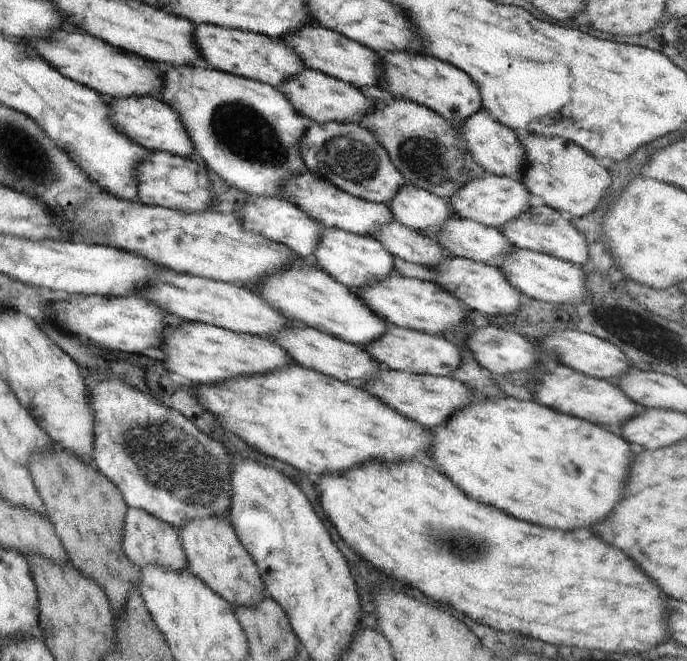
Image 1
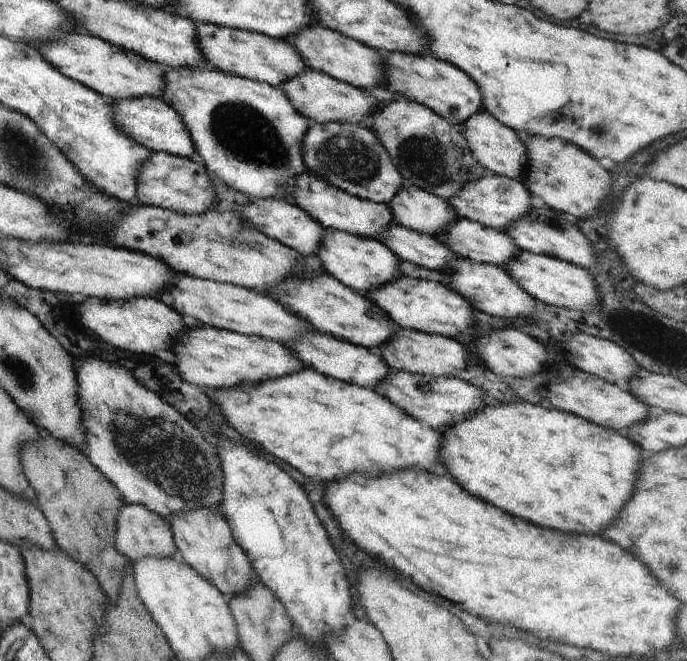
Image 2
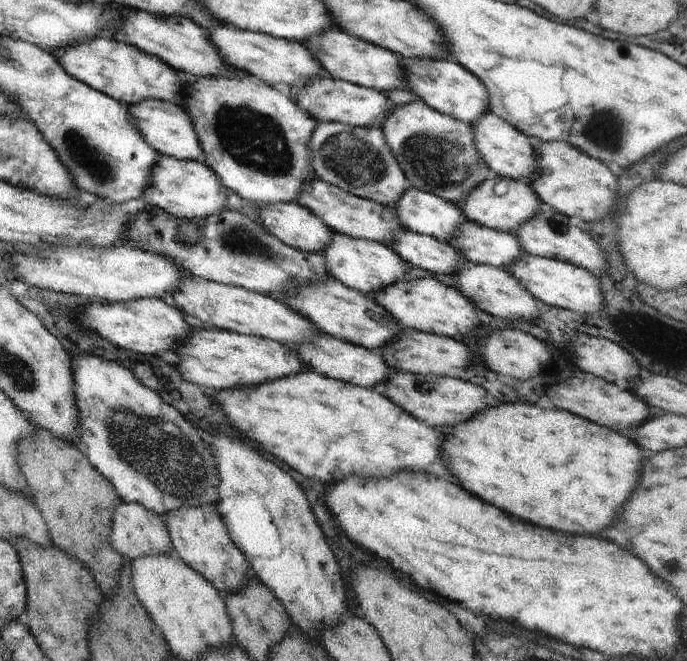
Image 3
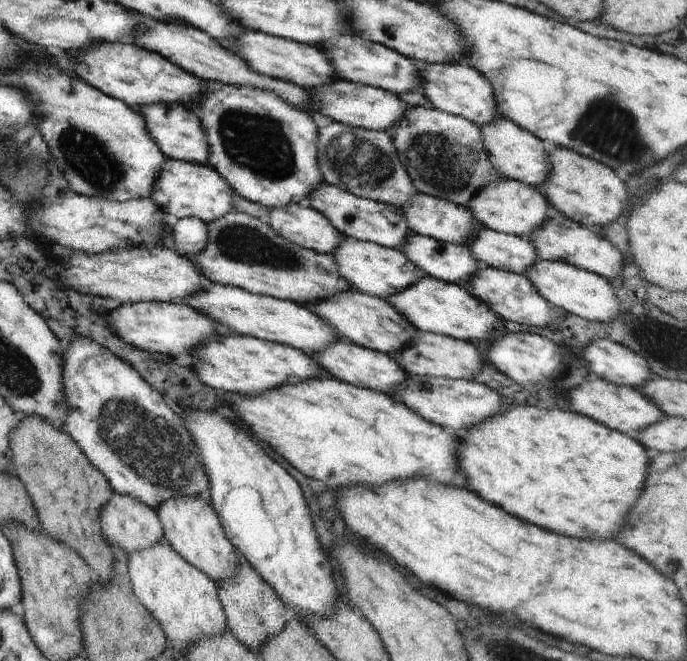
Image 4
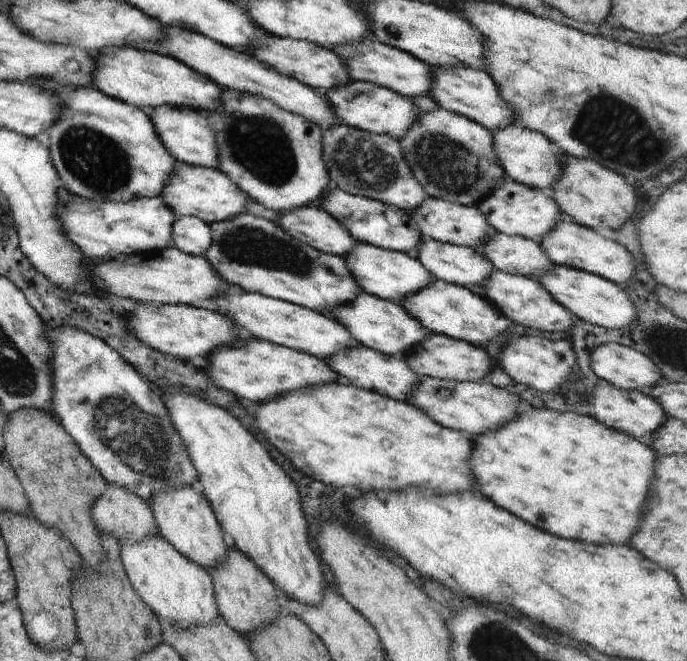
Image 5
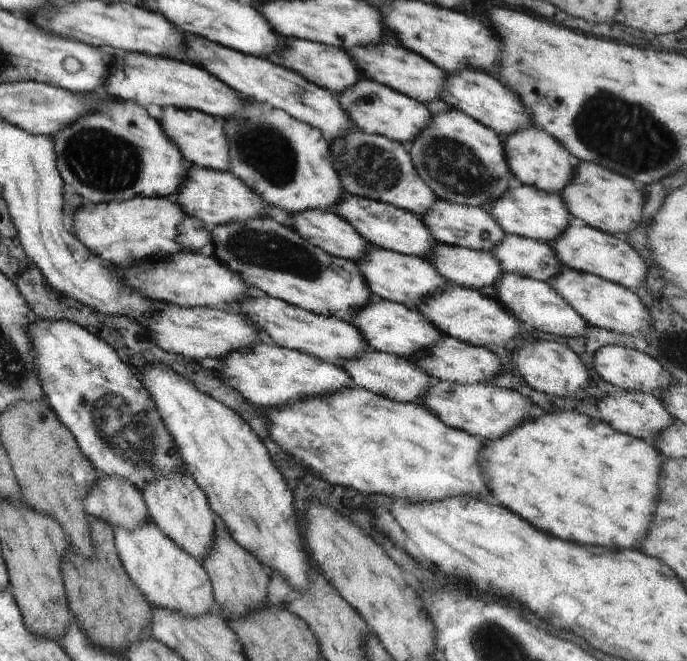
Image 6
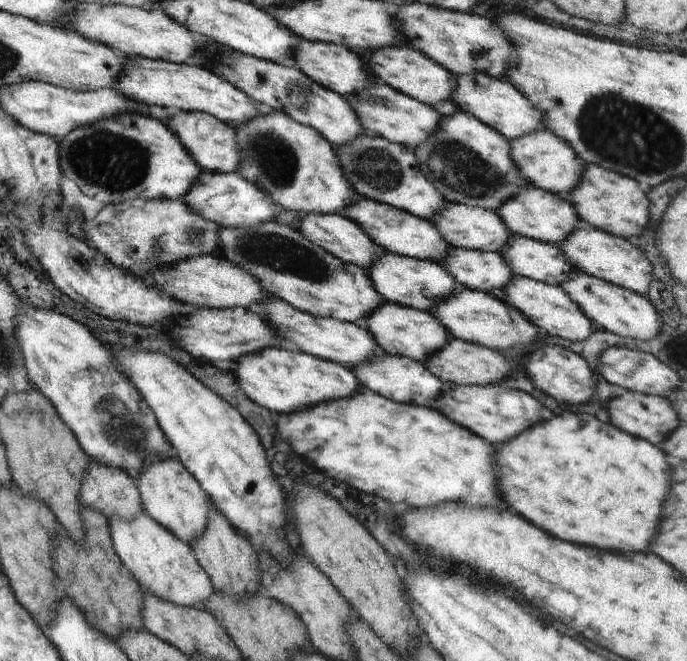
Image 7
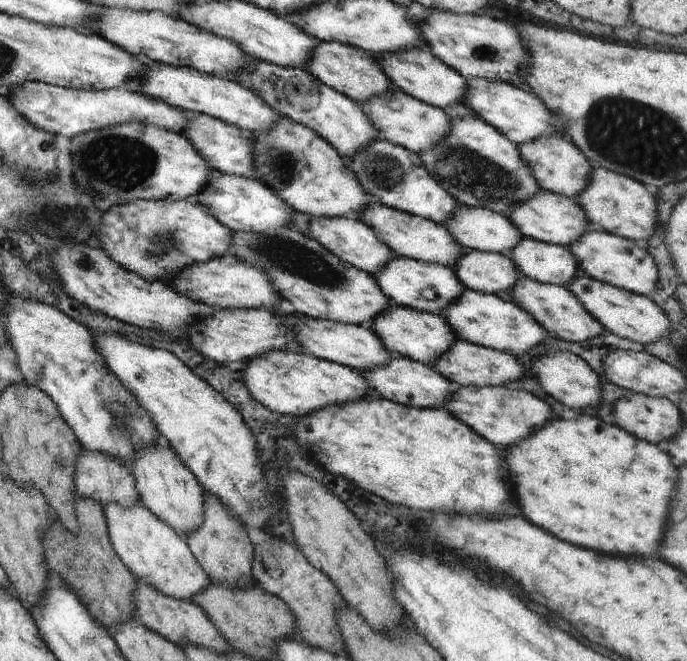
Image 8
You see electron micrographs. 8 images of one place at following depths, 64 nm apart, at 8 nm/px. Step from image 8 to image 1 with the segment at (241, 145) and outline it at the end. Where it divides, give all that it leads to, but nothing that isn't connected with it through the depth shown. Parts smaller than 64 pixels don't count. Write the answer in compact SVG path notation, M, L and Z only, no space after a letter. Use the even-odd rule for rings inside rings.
M132 95L107 100L111 125L126 139L139 144L148 151L168 151L170 154L188 157L194 154L191 140L177 112L164 101L150 95Z

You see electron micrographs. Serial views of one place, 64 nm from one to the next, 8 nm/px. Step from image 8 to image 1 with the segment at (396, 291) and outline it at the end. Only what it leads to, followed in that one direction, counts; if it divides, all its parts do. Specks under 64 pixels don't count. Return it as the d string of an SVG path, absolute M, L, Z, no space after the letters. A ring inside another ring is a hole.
M320 224L320 236L312 258L318 267L334 280L351 290L360 290L366 285L381 281L394 271L394 257L370 235L359 235L345 230Z

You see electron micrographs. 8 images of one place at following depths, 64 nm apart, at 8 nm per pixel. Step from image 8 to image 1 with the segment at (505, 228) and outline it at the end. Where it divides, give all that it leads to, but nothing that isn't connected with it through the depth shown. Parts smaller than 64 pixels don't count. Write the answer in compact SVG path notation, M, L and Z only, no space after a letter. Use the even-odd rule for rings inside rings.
M408 182L397 188L392 198L384 204L389 208L390 217L420 232L441 225L448 217L454 216L447 199Z

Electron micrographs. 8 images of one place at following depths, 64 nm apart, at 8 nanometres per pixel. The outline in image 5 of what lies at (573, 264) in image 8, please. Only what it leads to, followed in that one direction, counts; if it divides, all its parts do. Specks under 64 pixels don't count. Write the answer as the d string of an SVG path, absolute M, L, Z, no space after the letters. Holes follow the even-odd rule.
M506 233L487 237L480 254L483 254L496 270L536 280L553 265L540 242Z

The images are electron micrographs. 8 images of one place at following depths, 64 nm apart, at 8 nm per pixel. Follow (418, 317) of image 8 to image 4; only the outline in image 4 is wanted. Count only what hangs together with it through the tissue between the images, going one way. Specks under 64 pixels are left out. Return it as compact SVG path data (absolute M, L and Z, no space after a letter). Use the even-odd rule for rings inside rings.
M354 288L344 289L343 291L334 293L329 297L314 301L310 306L306 305L315 316L319 316L328 326L336 333L340 340L348 340L351 343L361 347L366 347L375 351L388 354L394 351L398 354L402 348L413 340L416 329L411 325L399 312L394 310L394 307L383 298L372 296Z

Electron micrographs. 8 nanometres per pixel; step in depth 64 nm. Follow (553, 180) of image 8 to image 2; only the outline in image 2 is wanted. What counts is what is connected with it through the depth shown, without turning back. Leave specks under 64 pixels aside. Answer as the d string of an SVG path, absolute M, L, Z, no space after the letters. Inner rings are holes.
M484 109L480 112L475 112L464 122L463 133L472 154L476 156L477 162L486 169L487 173L523 181L525 172L529 167L526 160L524 136L496 120L494 116Z

